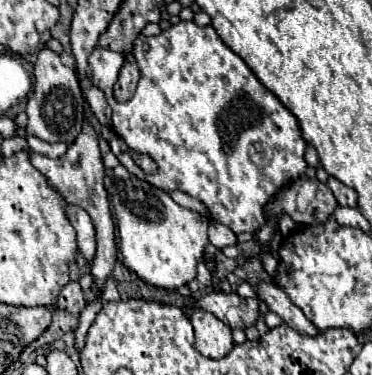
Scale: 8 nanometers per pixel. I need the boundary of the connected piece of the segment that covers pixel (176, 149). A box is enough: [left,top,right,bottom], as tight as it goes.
[89,22,307,234]

